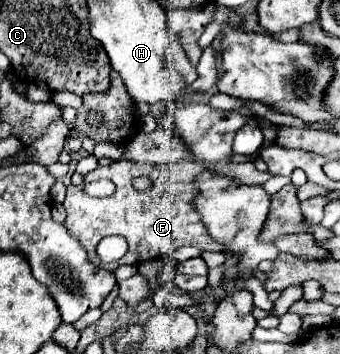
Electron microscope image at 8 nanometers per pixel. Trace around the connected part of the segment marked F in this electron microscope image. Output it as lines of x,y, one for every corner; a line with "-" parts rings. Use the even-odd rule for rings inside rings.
113,161
111,165
97,167
97,171
85,175
85,183
97,179
111,179
117,185
117,191
109,199
95,199
83,193
83,187
69,185
67,197
63,201
63,207
67,211
67,219
63,221
63,225
85,247
89,261
107,271
115,271
119,265
137,265
159,259
153,255
167,257
183,245
193,245
201,251
221,251
221,247
213,243
209,231
205,231
201,215
197,215
197,209
193,207
193,179
197,179
199,173
201,165
187,161
173,165
141,165
131,161
-
139,175
145,175
153,181
151,189
145,193
135,191
131,185
133,177
-
107,235
121,235
129,245
125,257
121,257
117,263
101,263
95,253
97,243

